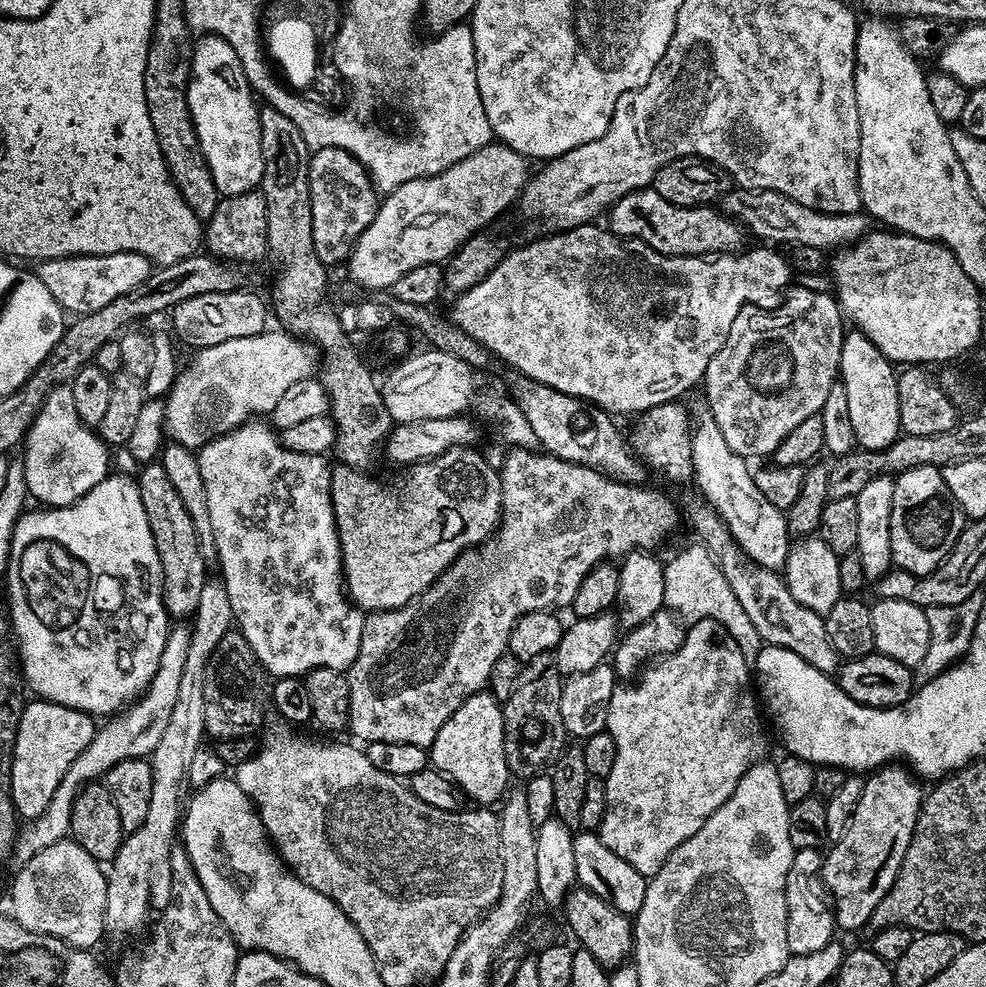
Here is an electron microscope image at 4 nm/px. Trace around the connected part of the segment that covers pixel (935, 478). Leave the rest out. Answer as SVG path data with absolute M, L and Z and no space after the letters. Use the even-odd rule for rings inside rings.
M934 465L914 466L899 473L894 480L894 502L890 514L890 550L892 563L915 576L929 576L950 554L960 531L966 527L965 517L944 481L944 473Z

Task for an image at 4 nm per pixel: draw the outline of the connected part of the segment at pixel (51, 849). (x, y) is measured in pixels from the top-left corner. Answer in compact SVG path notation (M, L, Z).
M71 838L46 845L30 856L12 880L11 919L31 932L57 936L73 948L95 949L95 944L106 936L103 919L106 918L107 880L98 861Z

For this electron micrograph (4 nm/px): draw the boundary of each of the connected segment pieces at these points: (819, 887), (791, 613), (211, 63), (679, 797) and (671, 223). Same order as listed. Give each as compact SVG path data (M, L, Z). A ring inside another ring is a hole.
M801 848L793 855L786 874L786 942L793 956L823 953L823 948L832 940L832 932L837 931L832 906L820 878L823 864L824 857L817 849Z
M722 556L720 565L734 596L746 611L753 631L759 634L761 641L791 650L815 669L833 675L839 669L842 660L826 638L823 617L798 603L777 571L774 573L770 570L771 567L757 564L755 561L739 559L734 556Z
M212 42L204 44L192 53L192 75L188 81L188 109L196 127L196 137L202 154L208 163L210 174L216 183L221 197L237 196L259 189L264 176L264 159L262 158L262 126L260 125L260 108L252 85L248 83L242 70L238 54L226 43Z
M695 621L687 629L684 645L678 651L645 667L639 677L640 684L632 684L629 688L617 687L611 698L608 699L606 730L616 740L616 757L614 758L614 770L610 770L610 774L604 780L606 814L600 823L598 835L602 842L606 842L606 846L610 846L610 850L614 850L614 854L618 854L618 858L630 862L630 866L634 866L634 870L638 870L638 874L642 874L646 878L658 874L658 870L666 862L666 858L670 858L673 850L686 838L690 838L694 834L698 834L698 830L702 830L702 826L708 821L710 814L714 814L714 810L718 810L718 806L722 806L728 801L730 794L734 794L738 782L757 759L756 747L760 744L760 720L756 717L758 700L754 695L753 685L750 683L750 664L749 661L748 664L744 661L744 656L740 653L743 651L739 647L733 646L731 643L723 644L723 640L726 640L726 633L718 621Z
M651 186L626 193L622 199L612 205L606 218L608 218L609 224L607 227L612 235L623 236L629 240L641 240L646 246L650 246L667 256L711 257L713 254L731 253L741 247L739 244L742 229L735 220L728 219L723 212L712 206L683 208L677 204L666 202L666 198L662 198L662 194L655 192Z

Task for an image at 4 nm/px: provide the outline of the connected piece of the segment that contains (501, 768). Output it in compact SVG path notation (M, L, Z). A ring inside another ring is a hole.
M485 690L475 692L470 699L462 702L462 706L458 706L456 713L438 730L438 738L434 738L430 749L430 764L443 776L447 776L467 799L469 796L477 800L480 803L477 805L492 806L496 799L499 801L510 788L510 773L504 753L504 710L501 701Z

